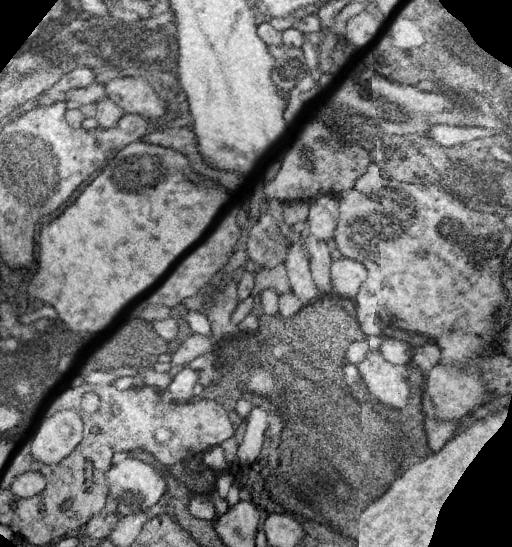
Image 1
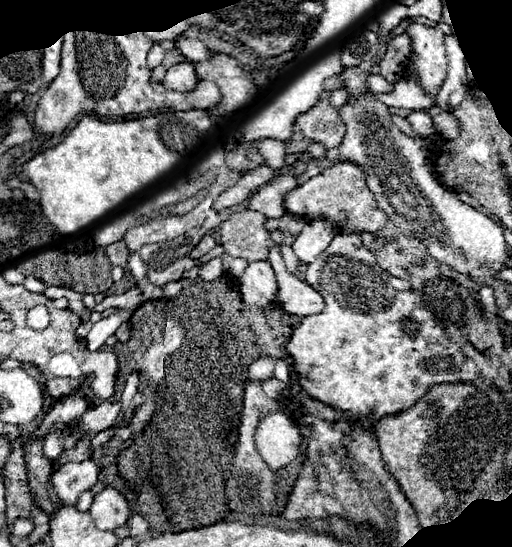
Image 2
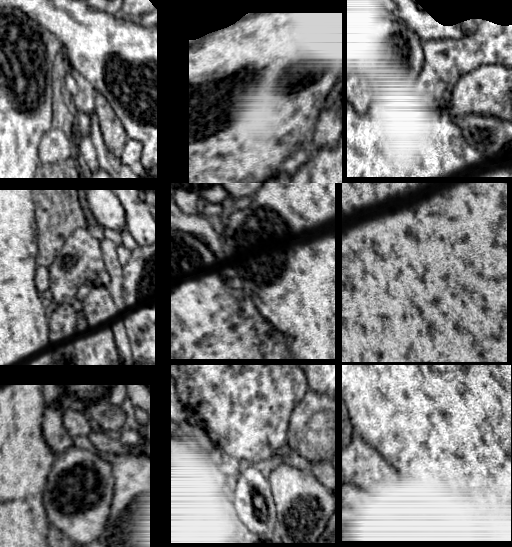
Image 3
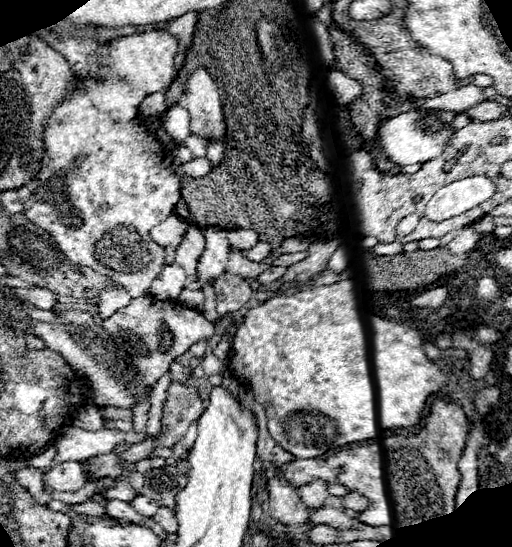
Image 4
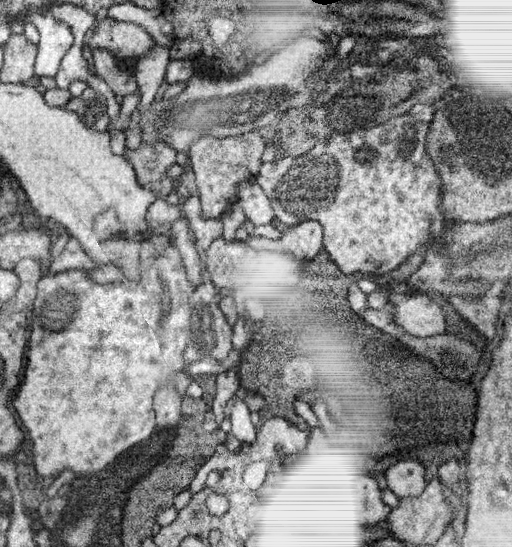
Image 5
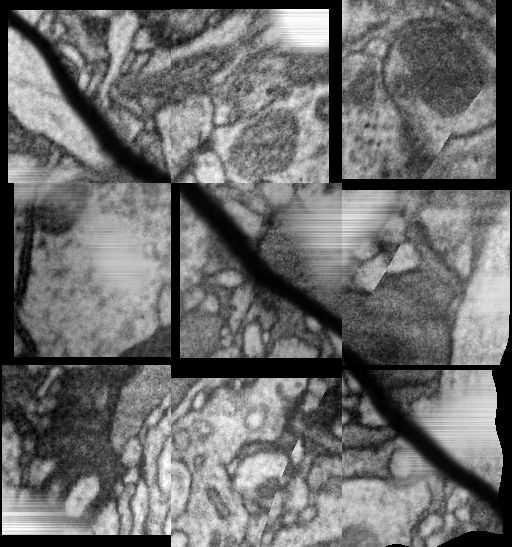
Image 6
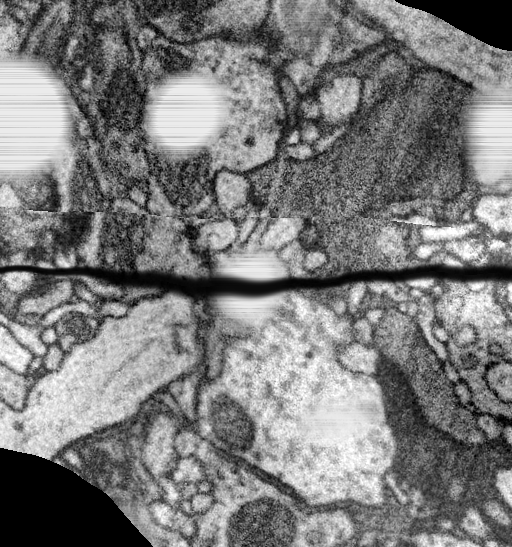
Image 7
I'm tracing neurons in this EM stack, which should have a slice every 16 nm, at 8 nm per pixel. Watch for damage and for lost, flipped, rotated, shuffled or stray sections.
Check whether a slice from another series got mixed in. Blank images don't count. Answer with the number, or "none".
3

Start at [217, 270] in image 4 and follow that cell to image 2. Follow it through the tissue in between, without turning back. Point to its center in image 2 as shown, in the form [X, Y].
[258, 287]

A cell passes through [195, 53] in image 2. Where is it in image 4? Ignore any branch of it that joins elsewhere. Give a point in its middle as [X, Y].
[329, 516]

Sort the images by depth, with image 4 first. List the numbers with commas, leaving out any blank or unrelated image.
4, 1, 6, 7, 5, 2

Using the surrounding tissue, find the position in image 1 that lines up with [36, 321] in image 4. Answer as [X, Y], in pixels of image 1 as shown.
[438, 108]

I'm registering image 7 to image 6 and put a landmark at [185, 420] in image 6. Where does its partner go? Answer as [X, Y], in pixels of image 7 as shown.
[453, 353]

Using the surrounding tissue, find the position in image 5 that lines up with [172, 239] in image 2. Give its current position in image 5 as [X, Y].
[190, 324]

